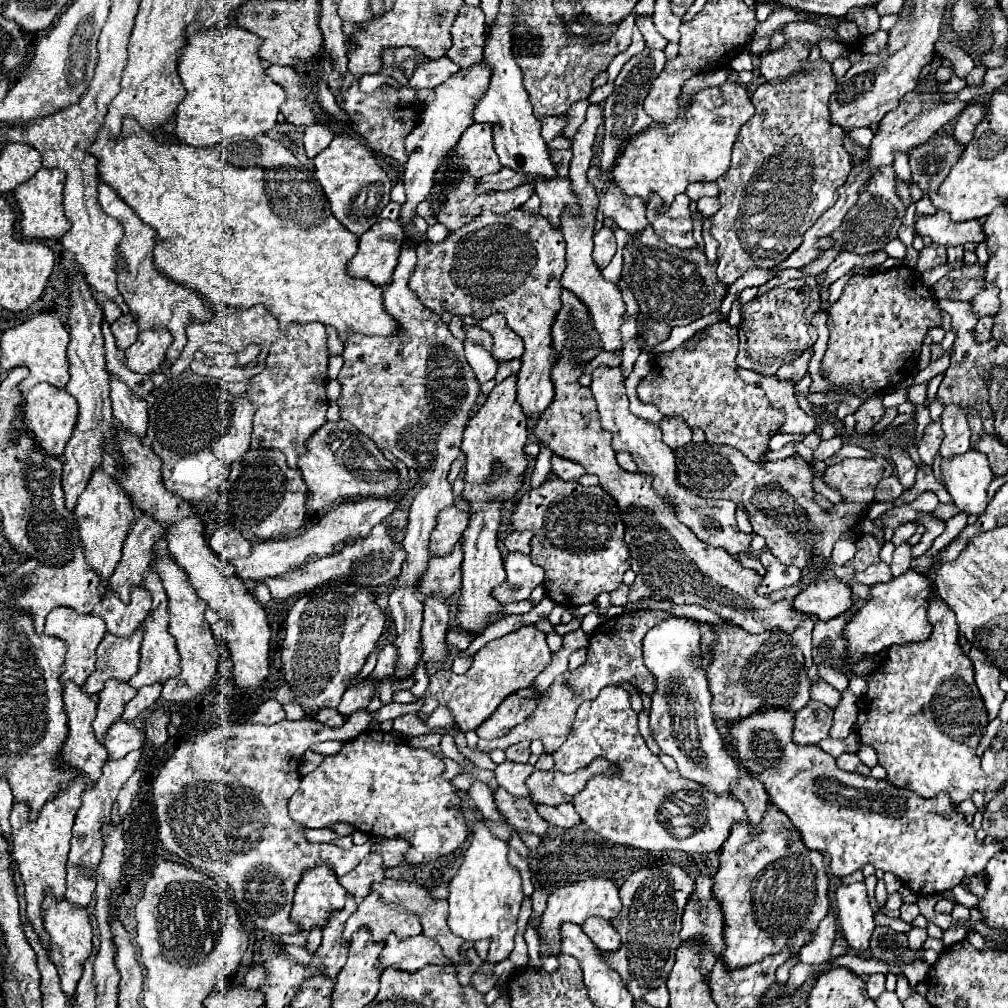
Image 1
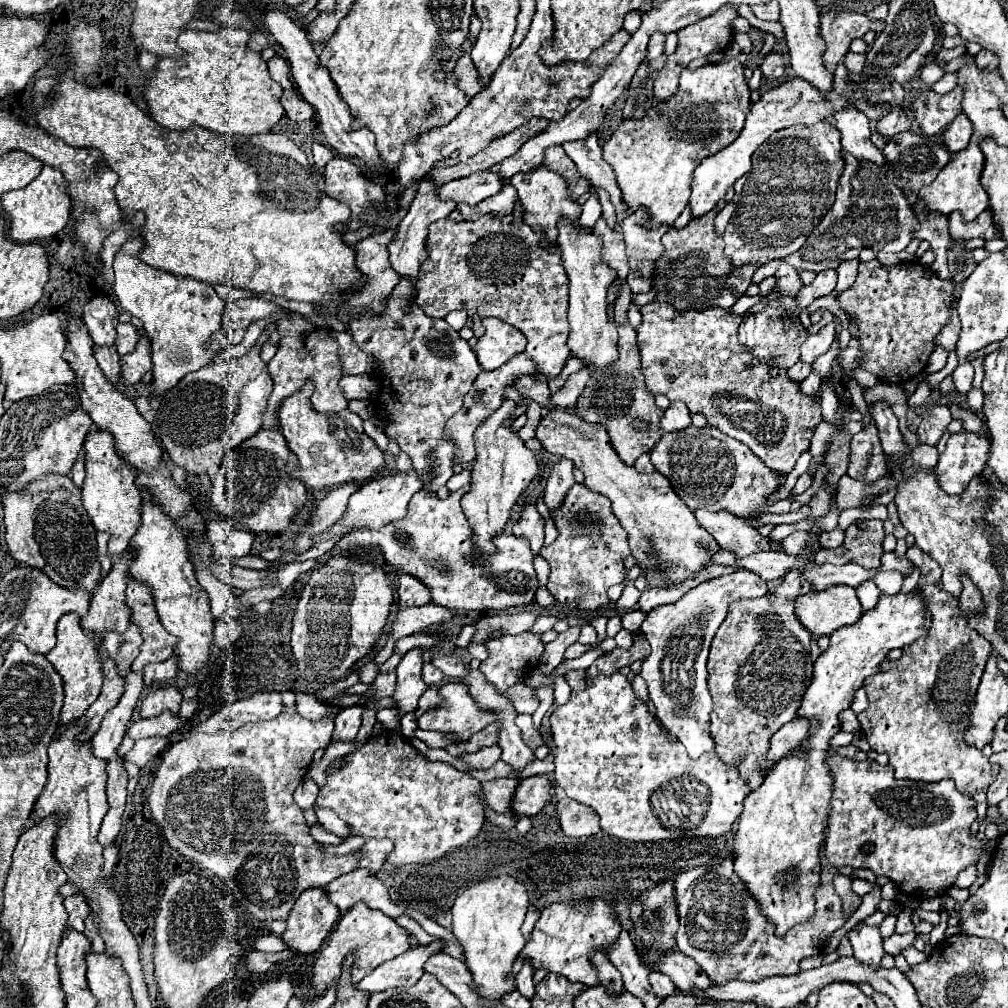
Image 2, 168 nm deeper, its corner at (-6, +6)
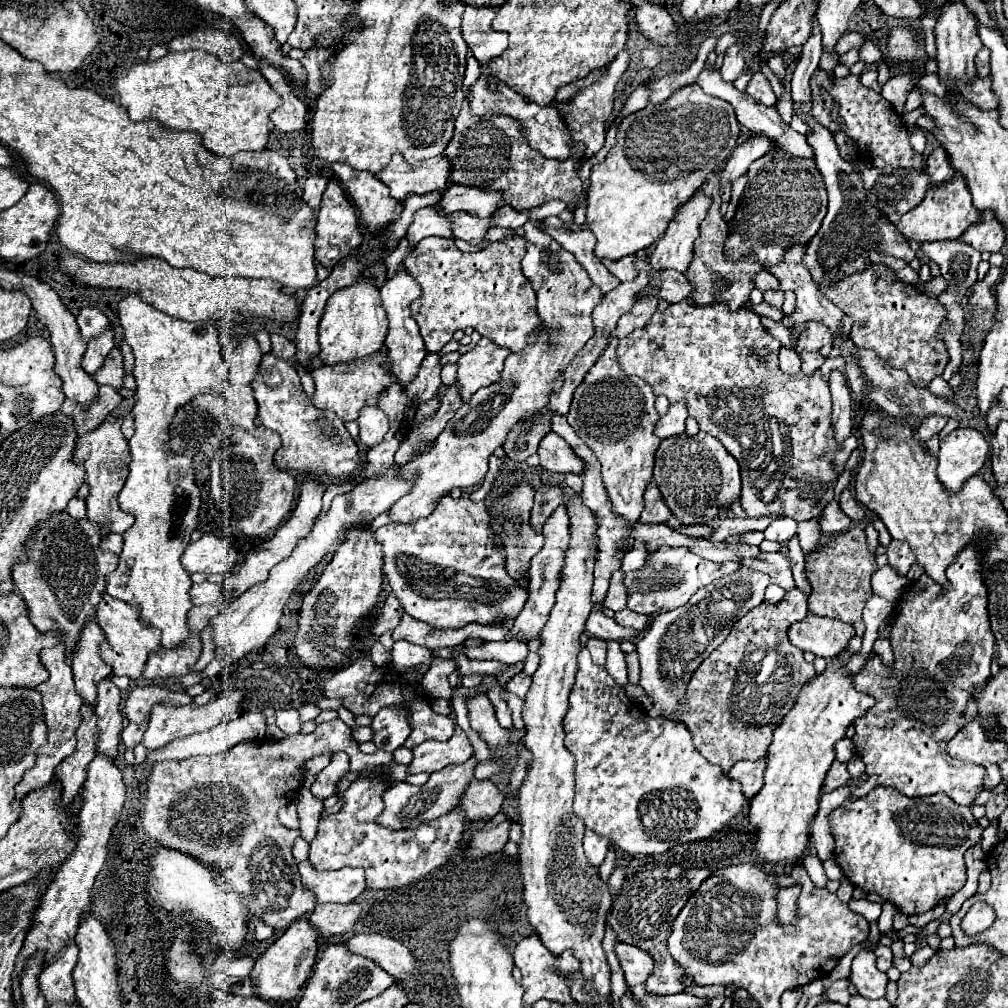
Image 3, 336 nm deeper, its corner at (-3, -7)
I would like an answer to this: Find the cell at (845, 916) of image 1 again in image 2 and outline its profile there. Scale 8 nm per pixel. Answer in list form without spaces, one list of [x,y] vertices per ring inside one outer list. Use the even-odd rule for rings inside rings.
[[[857,924],[855,930],[849,932],[851,946],[853,946],[853,958],[871,966],[873,970],[881,968],[883,958],[883,938],[877,928],[871,928],[867,924]]]

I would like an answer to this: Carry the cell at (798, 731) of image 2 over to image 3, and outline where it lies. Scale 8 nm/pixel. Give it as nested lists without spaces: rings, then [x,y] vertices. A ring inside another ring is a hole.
[[[766,757],[764,759],[758,759],[758,761],[740,761],[736,763],[728,777],[732,779],[738,779],[742,783],[742,789],[744,789],[744,795],[748,799],[752,799],[760,787],[762,787],[762,777],[764,777],[764,765],[766,765]]]

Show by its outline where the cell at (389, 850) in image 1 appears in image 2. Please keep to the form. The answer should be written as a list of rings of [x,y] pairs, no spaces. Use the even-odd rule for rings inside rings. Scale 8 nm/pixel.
[[[369,840],[361,846],[361,858],[357,862],[357,868],[367,868],[371,874],[379,872],[379,868],[385,864],[385,854],[391,852],[391,840]]]

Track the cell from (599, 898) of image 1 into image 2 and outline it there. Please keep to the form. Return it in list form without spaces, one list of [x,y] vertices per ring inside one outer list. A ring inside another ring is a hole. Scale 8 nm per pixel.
[[[595,898],[591,910],[587,910],[587,902],[581,902],[579,906],[571,906],[569,902],[555,902],[541,912],[523,948],[523,954],[531,960],[533,970],[543,968],[547,972],[561,974],[571,982],[597,986],[599,976],[591,958],[597,950],[607,952],[609,946],[613,946],[619,938],[619,932],[621,926],[615,918],[611,918],[611,906],[601,898]]]

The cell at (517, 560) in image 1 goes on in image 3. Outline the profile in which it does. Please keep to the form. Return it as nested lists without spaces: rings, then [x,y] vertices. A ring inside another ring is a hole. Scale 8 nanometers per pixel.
[[[444,495],[444,499],[440,499],[434,507],[434,511],[424,517],[424,519],[418,519],[414,523],[390,523],[390,525],[384,525],[380,527],[376,533],[374,533],[374,539],[376,543],[382,547],[382,555],[384,555],[384,575],[392,587],[392,593],[400,599],[404,611],[408,615],[412,615],[414,619],[420,619],[420,621],[426,621],[430,623],[432,627],[438,627],[438,629],[458,629],[458,627],[464,627],[466,623],[482,623],[482,625],[490,625],[494,621],[514,621],[518,617],[518,613],[522,611],[526,599],[528,599],[528,587],[526,585],[520,585],[520,579],[512,579],[512,575],[508,575],[508,571],[504,571],[504,547],[500,547],[500,539],[496,539],[496,533],[492,531],[490,527],[490,519],[488,519],[488,509],[484,505],[484,501],[478,501],[474,503],[472,499],[468,497],[450,497],[450,495]]]

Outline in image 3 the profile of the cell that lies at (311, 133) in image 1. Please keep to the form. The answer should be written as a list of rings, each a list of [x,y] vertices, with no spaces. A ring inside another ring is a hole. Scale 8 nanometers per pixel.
[[[316,173],[316,175],[308,177],[306,183],[304,183],[304,201],[314,211],[318,211],[318,207],[320,207],[320,197],[322,197],[322,193],[326,189],[326,183],[328,183],[328,177],[322,175],[322,173]]]

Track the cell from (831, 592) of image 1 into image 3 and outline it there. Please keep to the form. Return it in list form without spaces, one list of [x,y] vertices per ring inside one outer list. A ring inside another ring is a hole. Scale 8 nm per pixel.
[[[808,613],[804,621],[796,621],[788,629],[788,639],[792,645],[800,647],[802,651],[812,651],[816,657],[824,659],[840,655],[848,647],[852,635],[854,627],[850,623],[814,613]]]

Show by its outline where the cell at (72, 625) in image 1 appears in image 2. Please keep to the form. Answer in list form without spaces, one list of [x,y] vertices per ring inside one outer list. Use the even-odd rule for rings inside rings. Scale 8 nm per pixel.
[[[65,614],[59,620],[59,624],[57,624],[57,644],[51,650],[51,654],[47,654],[47,660],[53,664],[53,668],[63,678],[65,696],[63,696],[63,710],[61,710],[59,724],[67,726],[67,724],[83,718],[85,710],[99,696],[101,680],[103,680],[101,674],[99,674],[99,666],[101,666],[99,650],[95,650],[95,642],[91,642],[91,634],[83,634],[83,628],[79,626],[79,616],[77,614]]]

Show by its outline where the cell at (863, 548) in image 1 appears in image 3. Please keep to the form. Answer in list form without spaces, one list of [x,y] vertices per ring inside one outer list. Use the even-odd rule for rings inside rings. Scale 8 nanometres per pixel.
[[[858,527],[848,529],[846,533],[838,533],[832,541],[828,541],[818,555],[812,555],[812,563],[808,571],[808,579],[812,585],[812,593],[808,599],[810,613],[820,613],[826,617],[838,617],[846,623],[862,621],[863,609],[872,597],[870,577],[878,569],[876,555],[868,549],[866,533]]]

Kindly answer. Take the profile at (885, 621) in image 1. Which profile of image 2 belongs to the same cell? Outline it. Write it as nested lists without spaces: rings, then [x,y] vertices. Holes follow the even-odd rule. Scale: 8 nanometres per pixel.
[[[919,592],[913,594],[895,594],[895,596],[881,596],[877,606],[871,608],[861,616],[855,626],[847,626],[843,630],[835,630],[831,634],[829,648],[815,660],[813,664],[813,678],[809,688],[803,694],[801,706],[797,710],[797,716],[809,720],[809,734],[803,738],[803,742],[791,750],[787,756],[777,760],[767,772],[763,784],[749,792],[749,796],[743,802],[743,814],[739,818],[737,838],[735,838],[735,872],[743,882],[747,884],[749,892],[757,898],[761,904],[761,912],[777,926],[777,936],[783,936],[789,928],[793,928],[797,922],[805,922],[815,912],[815,886],[819,886],[819,850],[825,842],[825,828],[827,828],[827,812],[829,812],[829,800],[831,800],[831,788],[833,778],[829,772],[829,766],[825,764],[827,752],[831,750],[831,738],[841,730],[839,714],[847,710],[853,704],[855,692],[863,686],[865,678],[877,674],[881,670],[881,662],[887,658],[887,654],[893,648],[903,648],[907,644],[913,644],[917,638],[927,636],[927,630],[931,626],[931,616],[927,614],[927,608],[923,608],[923,598]]]

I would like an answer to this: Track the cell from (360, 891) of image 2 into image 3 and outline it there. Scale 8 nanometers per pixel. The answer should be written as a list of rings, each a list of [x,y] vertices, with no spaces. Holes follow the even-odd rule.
[[[356,901],[350,905],[318,903],[310,915],[310,923],[320,929],[322,937],[344,935],[354,929],[360,915],[362,915],[362,907]]]

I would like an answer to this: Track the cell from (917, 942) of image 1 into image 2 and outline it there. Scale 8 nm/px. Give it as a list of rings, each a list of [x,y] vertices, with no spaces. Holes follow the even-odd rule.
[[[911,932],[911,934],[893,934],[893,936],[885,938],[885,942],[883,942],[883,950],[885,950],[885,954],[897,956],[903,948],[911,946],[913,940],[915,940],[915,932]]]

